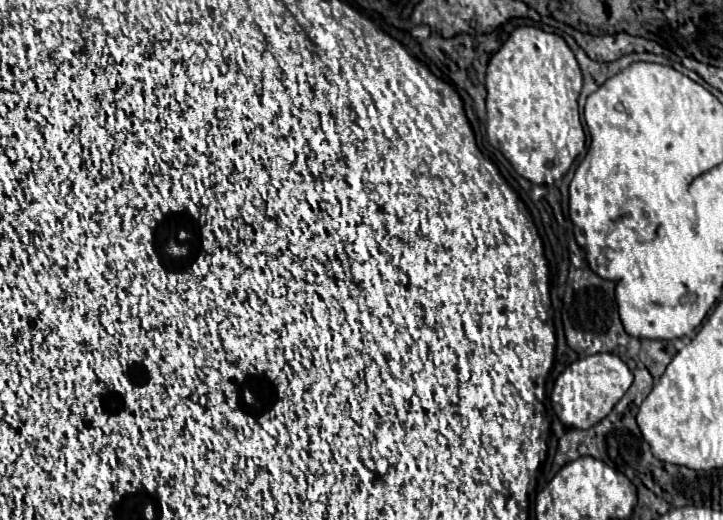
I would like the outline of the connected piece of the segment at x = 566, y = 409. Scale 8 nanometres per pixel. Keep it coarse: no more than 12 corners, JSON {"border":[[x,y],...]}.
{"border":[[612,353],[574,361],[554,383],[564,427],[602,421],[632,385]]}

